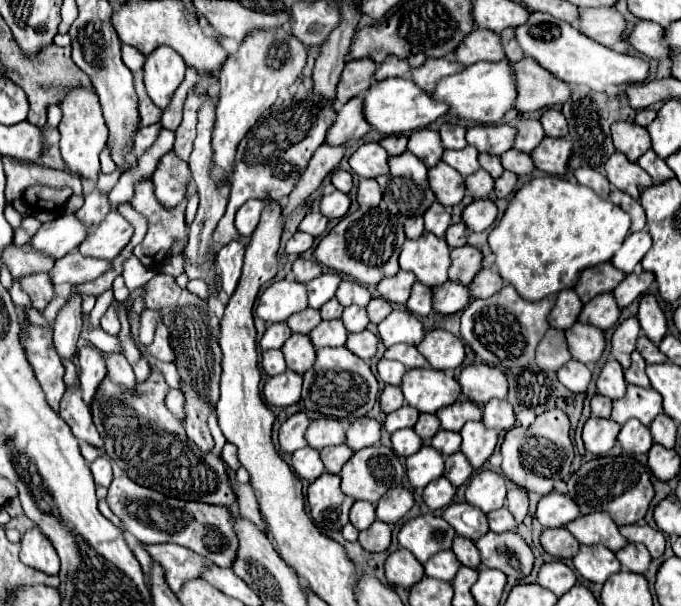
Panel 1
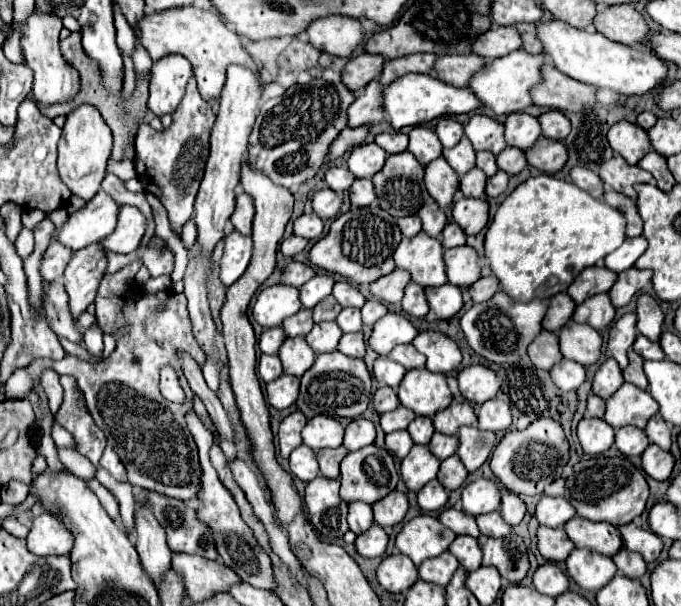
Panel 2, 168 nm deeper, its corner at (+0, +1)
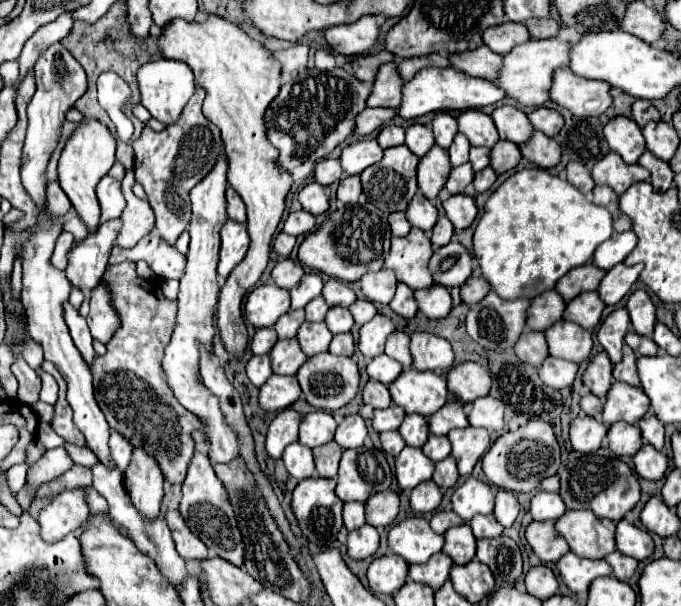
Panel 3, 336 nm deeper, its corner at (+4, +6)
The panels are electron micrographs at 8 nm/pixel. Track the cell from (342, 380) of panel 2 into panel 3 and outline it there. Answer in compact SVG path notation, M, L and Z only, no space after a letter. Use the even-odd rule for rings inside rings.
M331 352L325 354L317 354L313 358L309 358L297 372L297 380L299 386L303 390L305 400L315 406L317 410L325 410L325 412L333 412L343 408L345 404L349 404L359 390L359 368L357 364L349 358L349 356L335 356Z

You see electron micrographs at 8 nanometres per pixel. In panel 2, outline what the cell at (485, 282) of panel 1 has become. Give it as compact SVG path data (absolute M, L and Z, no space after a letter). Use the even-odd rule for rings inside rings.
M489 275L489 277L481 277L477 283L473 283L469 287L469 295L471 295L473 303L485 303L497 293L497 289L499 289L497 277Z

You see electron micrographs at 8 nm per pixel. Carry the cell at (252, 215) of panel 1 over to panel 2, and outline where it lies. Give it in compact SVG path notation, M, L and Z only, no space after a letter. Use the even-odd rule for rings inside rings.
M239 193L237 195L237 205L235 205L235 213L231 215L231 223L235 225L237 231L241 231L243 235L251 235L251 221L255 215L255 207L253 207L253 199L247 193Z

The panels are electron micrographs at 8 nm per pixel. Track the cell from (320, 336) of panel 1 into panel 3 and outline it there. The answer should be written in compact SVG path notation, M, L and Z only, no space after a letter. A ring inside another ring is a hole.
M303 322L299 332L297 332L297 340L299 340L299 344L307 356L327 352L331 338L333 338L333 334L329 332L329 328L323 322L321 324Z

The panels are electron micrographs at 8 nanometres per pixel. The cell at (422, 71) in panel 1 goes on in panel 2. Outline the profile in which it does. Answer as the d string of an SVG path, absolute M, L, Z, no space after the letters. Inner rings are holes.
M475 53L469 55L443 55L435 63L435 75L449 81L453 87L467 87L471 77L485 67L485 59Z

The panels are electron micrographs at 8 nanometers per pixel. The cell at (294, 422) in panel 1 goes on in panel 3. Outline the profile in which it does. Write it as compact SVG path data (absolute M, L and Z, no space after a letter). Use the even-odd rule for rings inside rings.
M285 408L275 416L267 432L267 454L271 458L281 458L285 446L297 440L299 422L301 422L301 416L293 408Z

